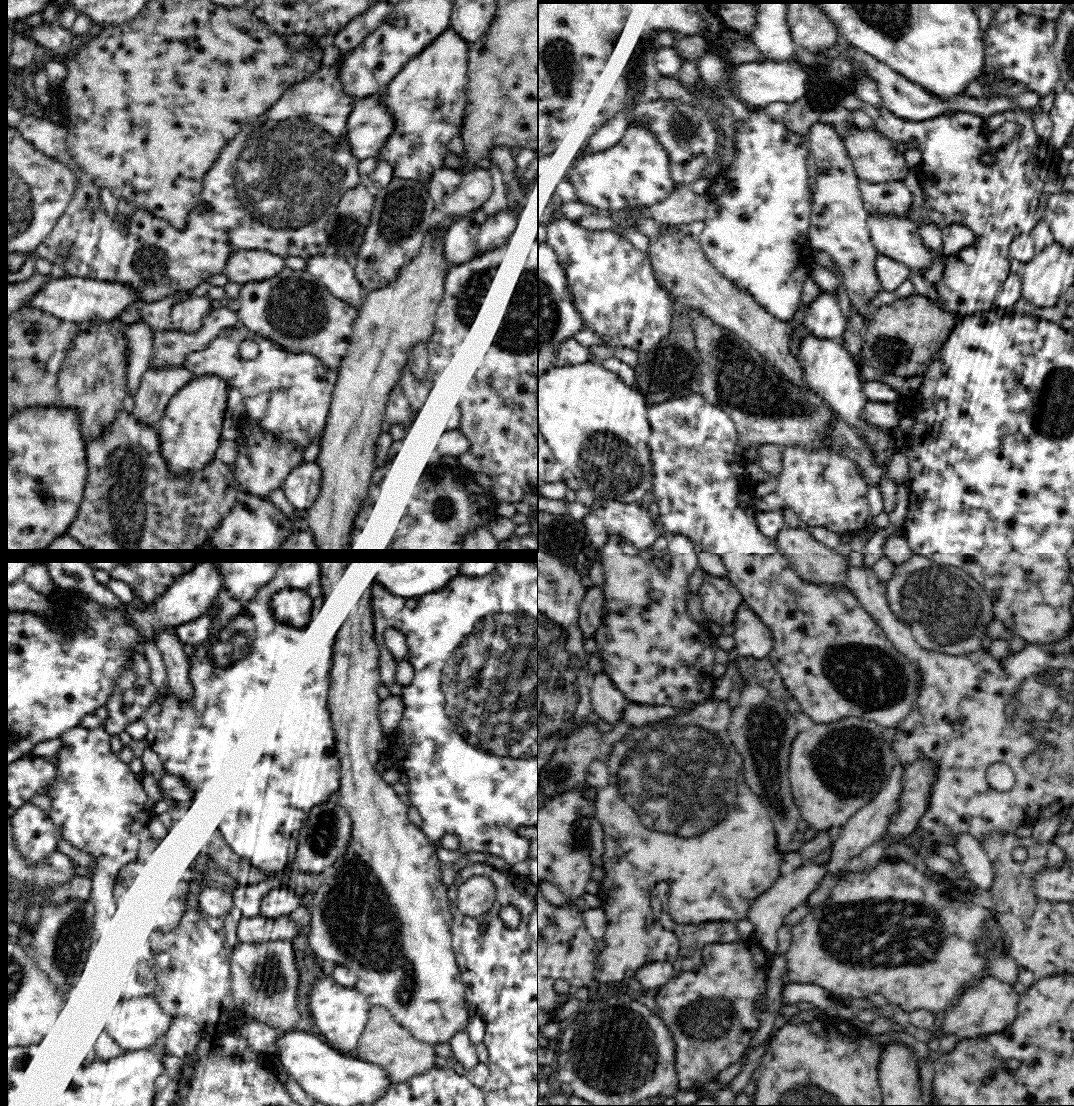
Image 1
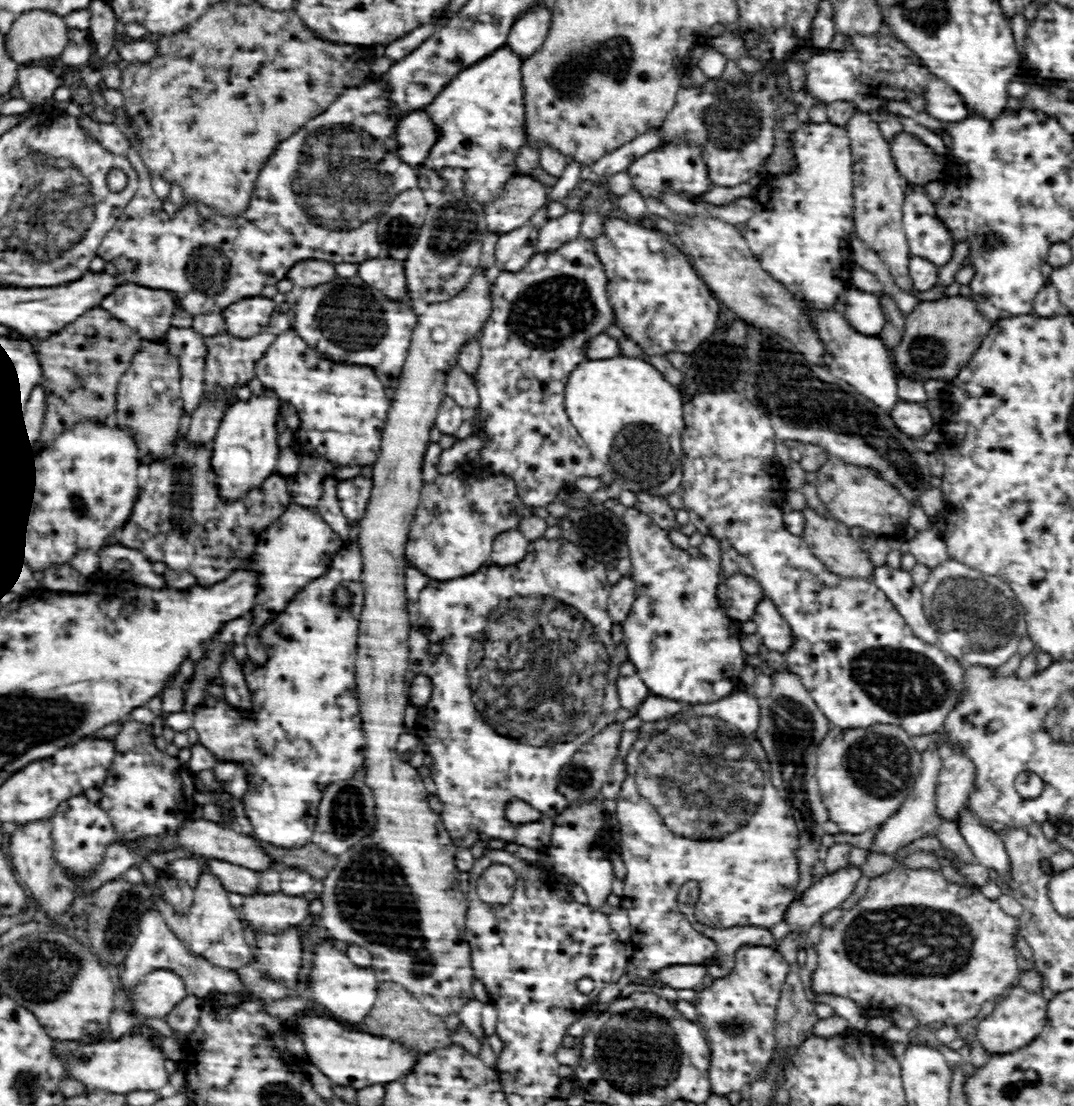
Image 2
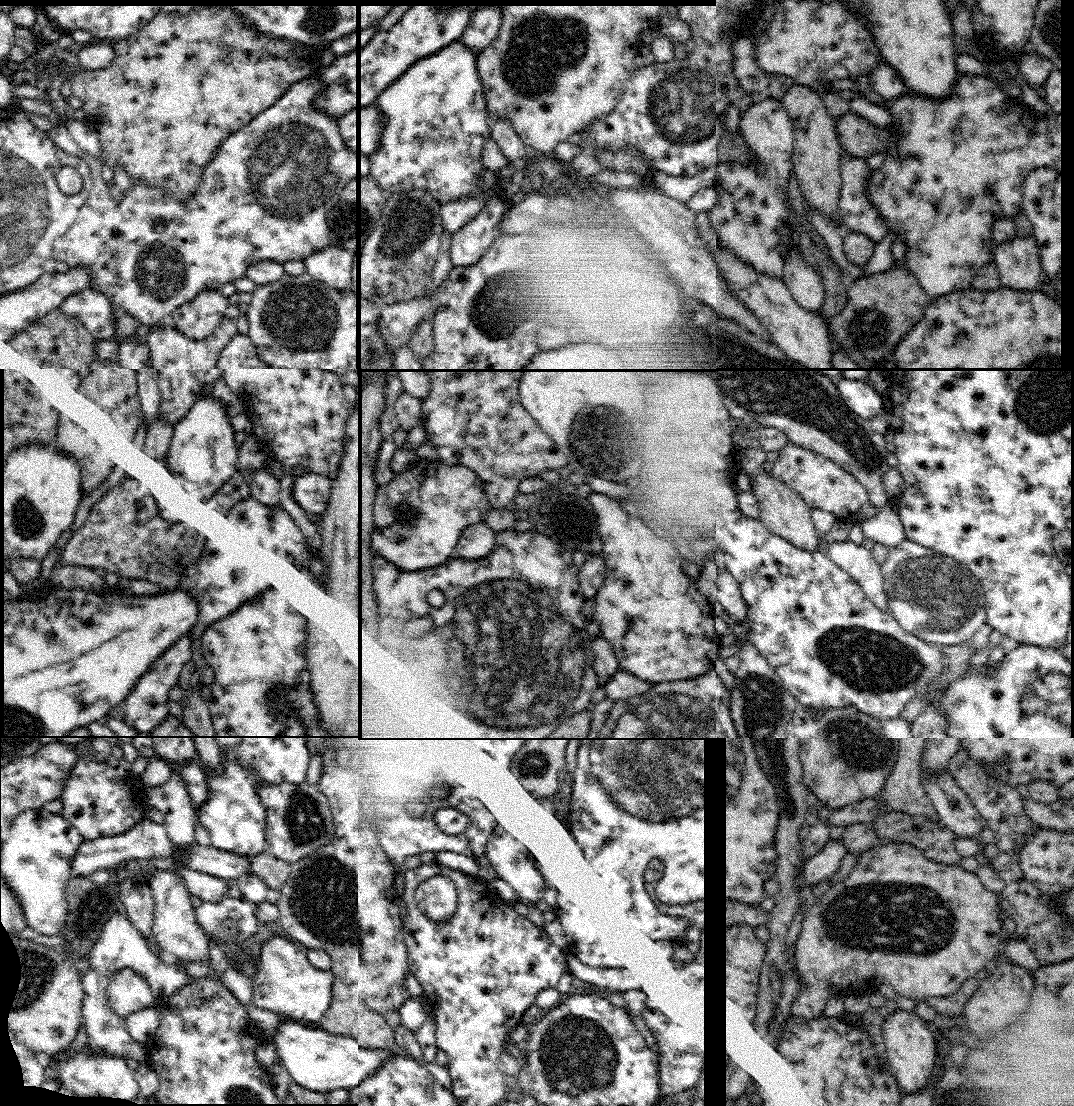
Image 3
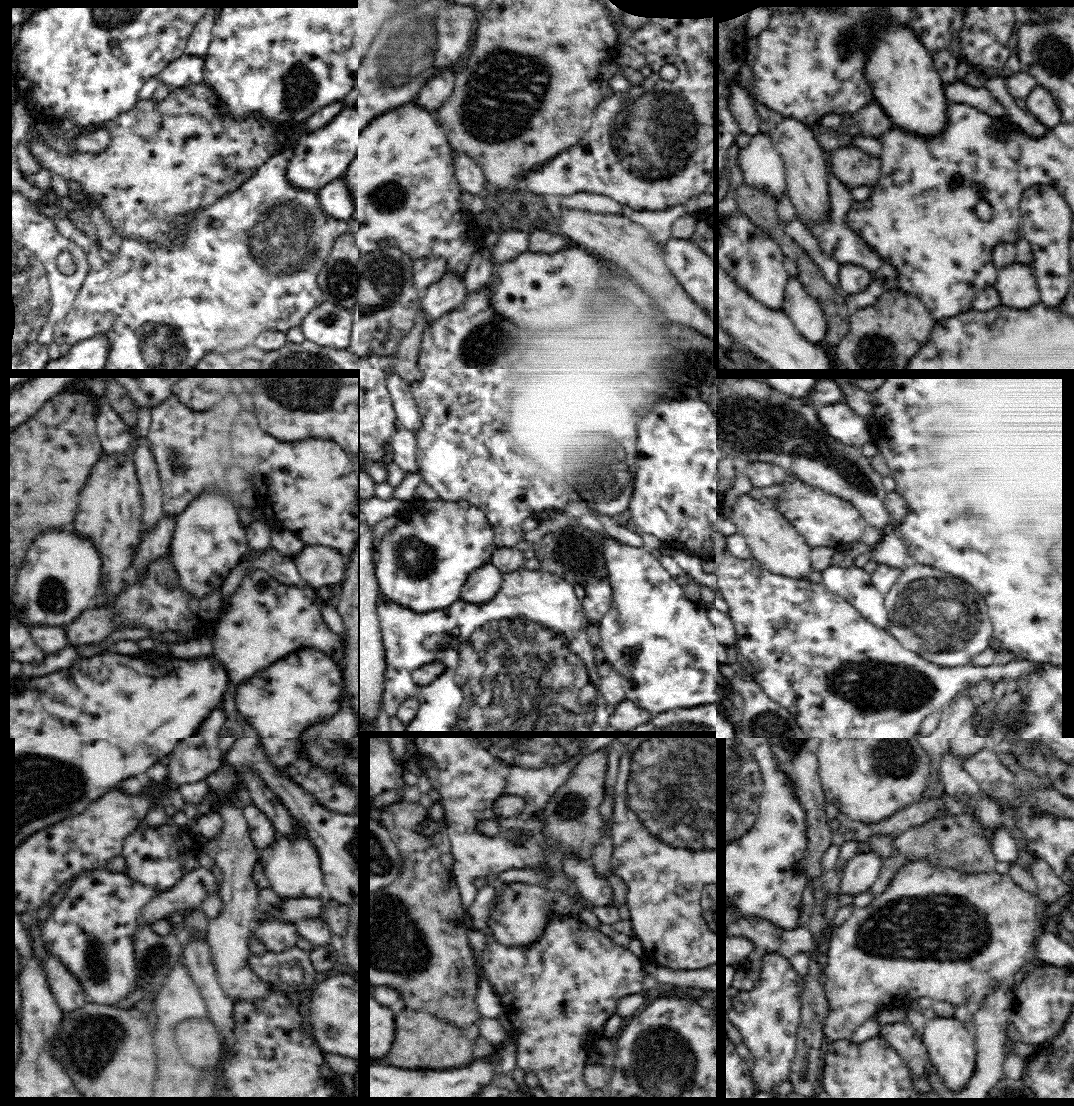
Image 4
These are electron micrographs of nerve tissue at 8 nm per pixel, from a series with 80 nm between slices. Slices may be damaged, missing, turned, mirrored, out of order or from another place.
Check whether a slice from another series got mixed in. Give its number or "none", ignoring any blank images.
none

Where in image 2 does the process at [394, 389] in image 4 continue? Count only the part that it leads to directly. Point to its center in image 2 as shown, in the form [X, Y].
[461, 387]

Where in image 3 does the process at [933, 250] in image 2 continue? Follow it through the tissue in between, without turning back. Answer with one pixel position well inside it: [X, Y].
[856, 214]

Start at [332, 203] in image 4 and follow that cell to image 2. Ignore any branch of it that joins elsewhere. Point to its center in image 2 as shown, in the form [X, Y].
[417, 133]

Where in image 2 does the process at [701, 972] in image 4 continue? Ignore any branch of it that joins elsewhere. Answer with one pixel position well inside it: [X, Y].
[681, 977]

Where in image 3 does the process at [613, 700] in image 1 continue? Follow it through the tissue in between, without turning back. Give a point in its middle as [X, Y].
[605, 663]

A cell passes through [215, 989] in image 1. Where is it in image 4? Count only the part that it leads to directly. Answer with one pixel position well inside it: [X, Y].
[234, 851]

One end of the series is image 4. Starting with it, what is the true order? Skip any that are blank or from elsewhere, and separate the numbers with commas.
4, 3, 2, 1

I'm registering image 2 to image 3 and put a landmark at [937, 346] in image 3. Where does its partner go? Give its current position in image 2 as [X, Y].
[995, 368]

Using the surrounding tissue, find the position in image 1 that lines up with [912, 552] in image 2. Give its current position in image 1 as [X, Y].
[879, 549]

